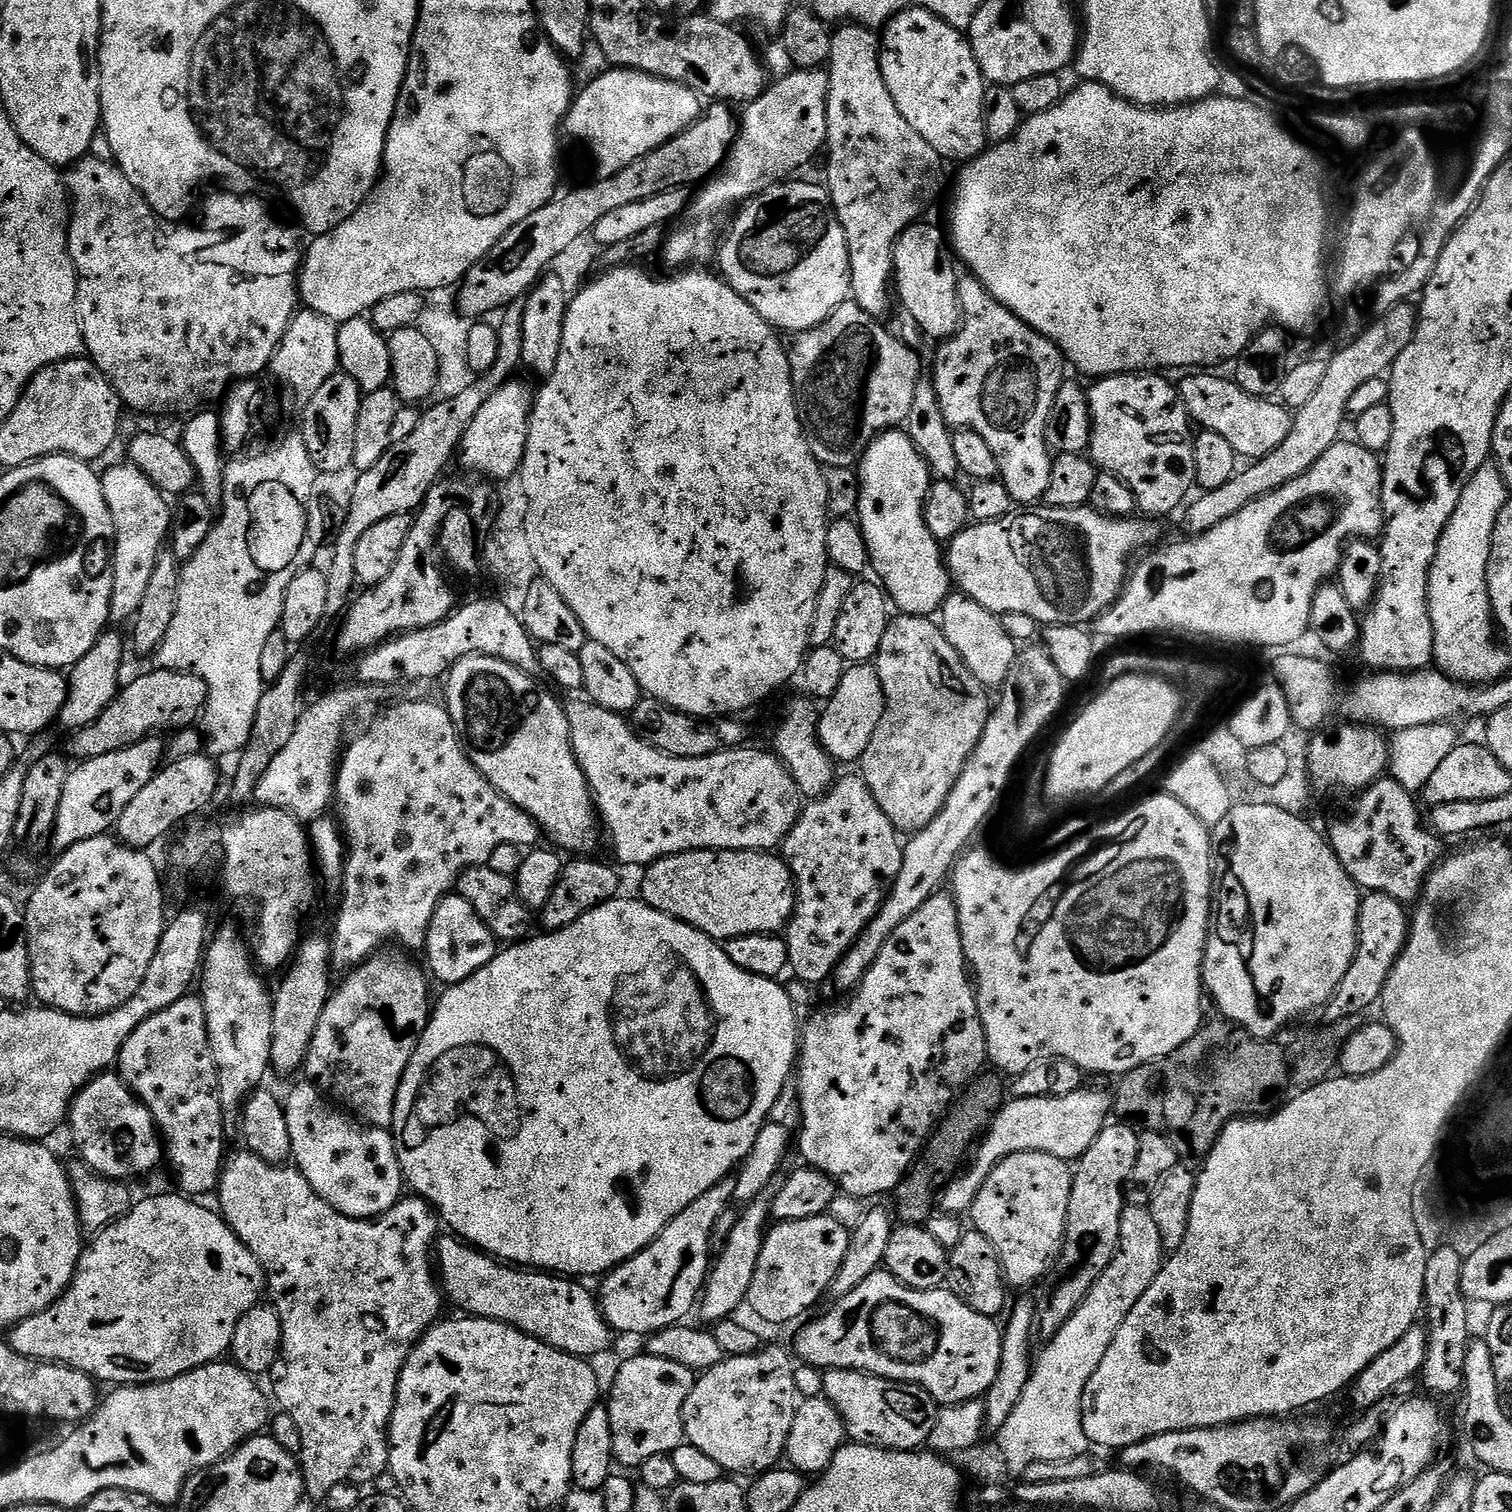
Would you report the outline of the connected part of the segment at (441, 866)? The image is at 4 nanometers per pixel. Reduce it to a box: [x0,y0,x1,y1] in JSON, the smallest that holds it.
[330,700,542,974]

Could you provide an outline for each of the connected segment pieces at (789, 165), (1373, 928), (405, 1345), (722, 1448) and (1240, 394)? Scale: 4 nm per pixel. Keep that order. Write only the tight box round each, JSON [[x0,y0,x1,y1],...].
[[662,68,827,270],[1327,891,1410,1024],[218,1150,442,1501],[684,1346,798,1478],[1178,370,1294,462]]

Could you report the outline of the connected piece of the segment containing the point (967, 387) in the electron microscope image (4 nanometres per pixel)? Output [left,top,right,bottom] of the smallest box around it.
[930,274,1066,506]

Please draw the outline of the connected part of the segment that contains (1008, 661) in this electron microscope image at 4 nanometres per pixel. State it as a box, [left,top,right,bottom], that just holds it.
[938,590,1018,689]

